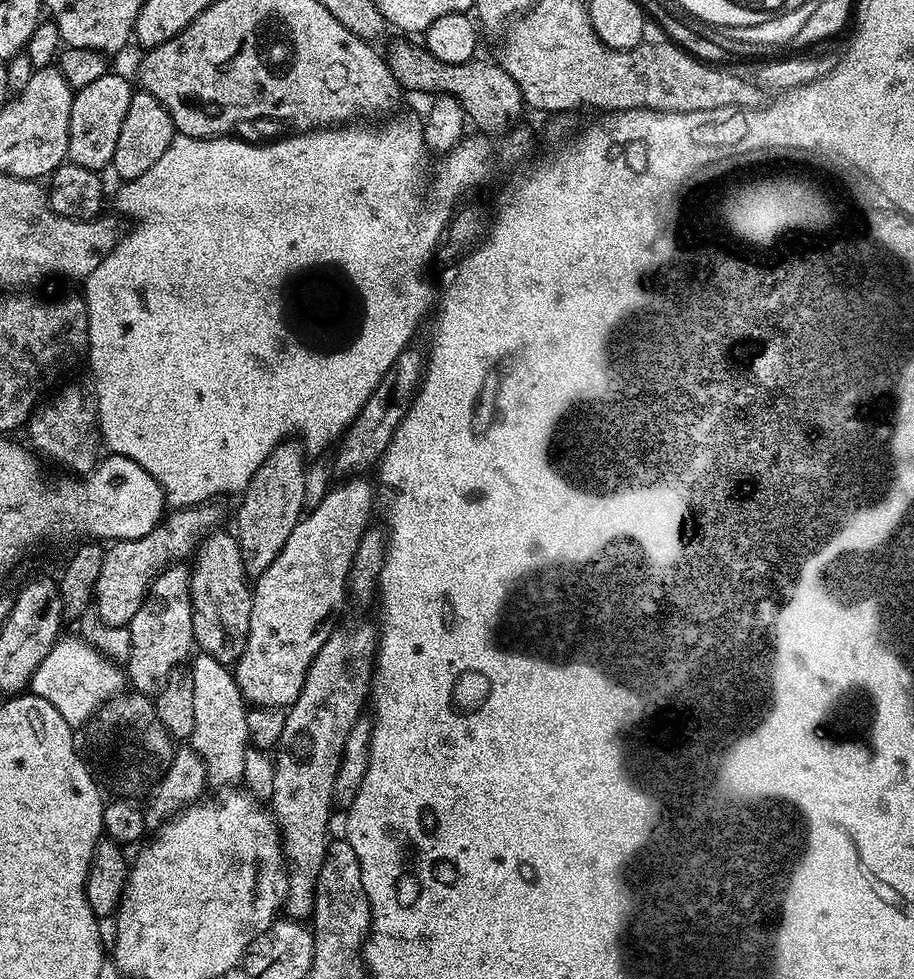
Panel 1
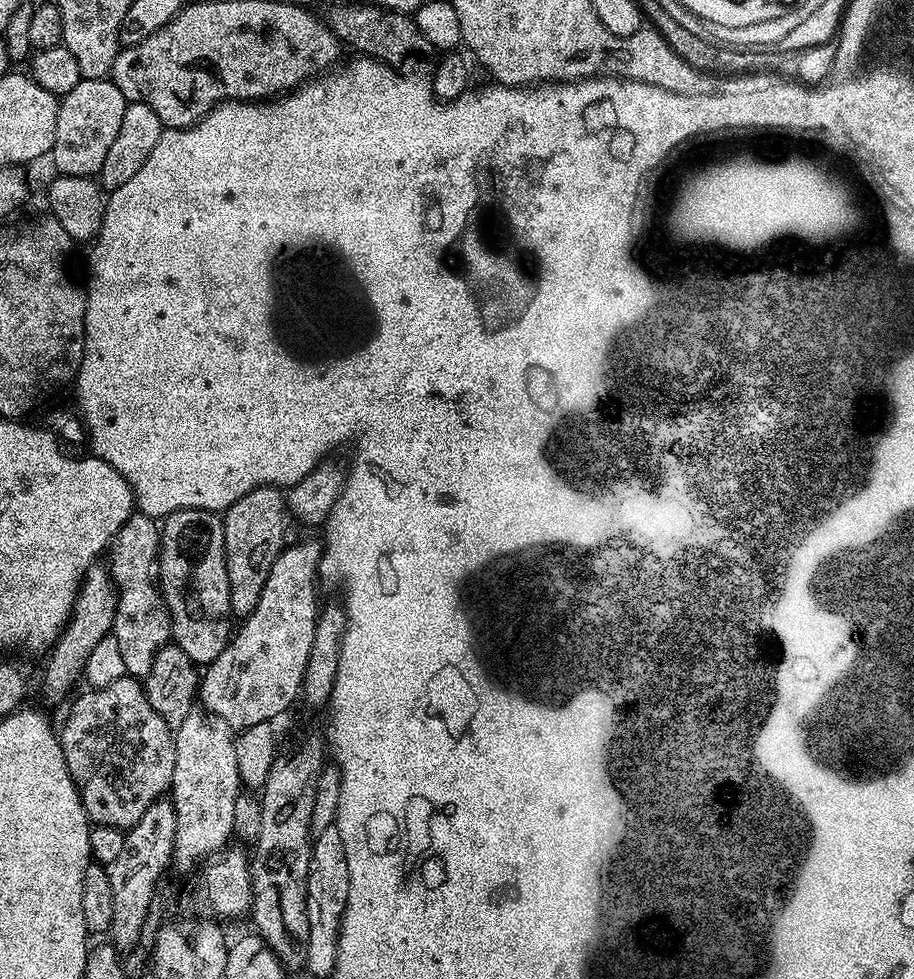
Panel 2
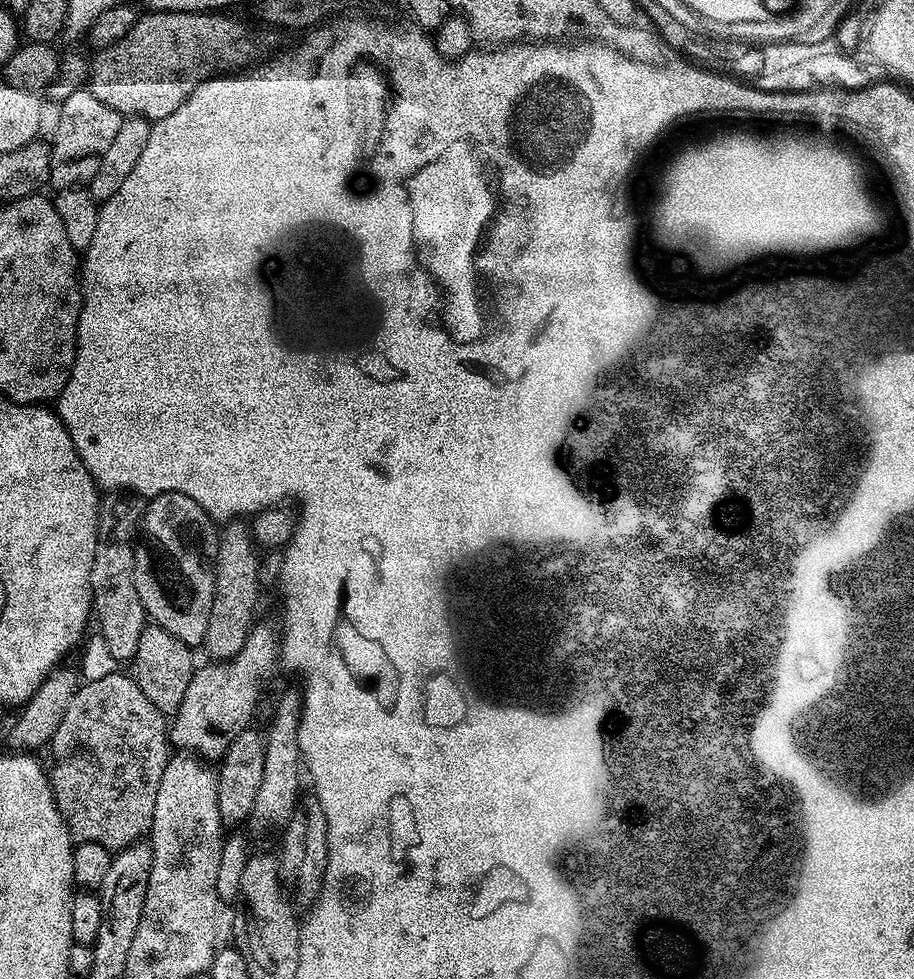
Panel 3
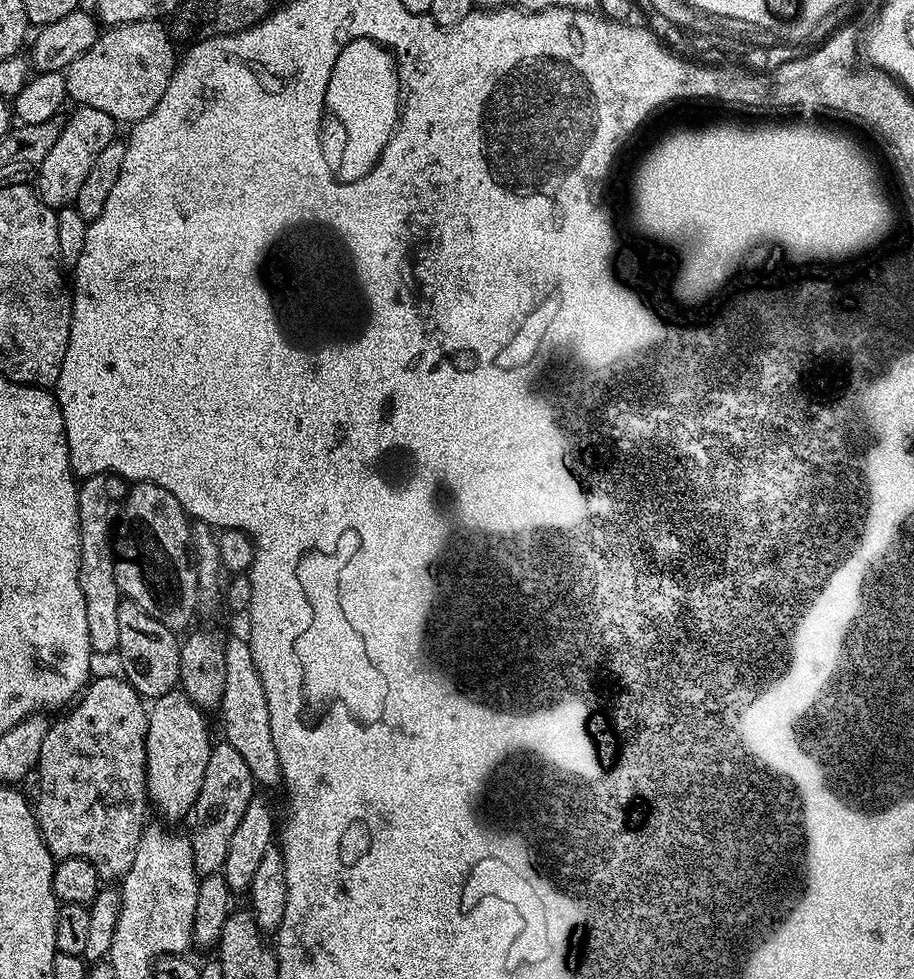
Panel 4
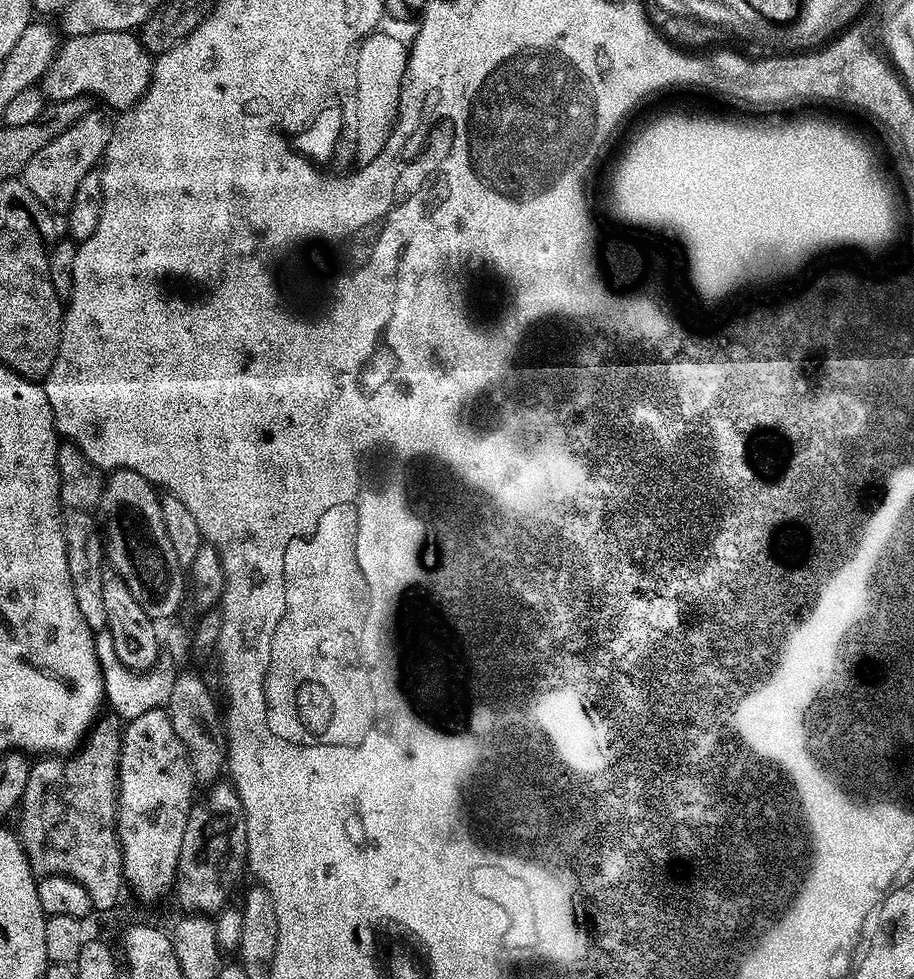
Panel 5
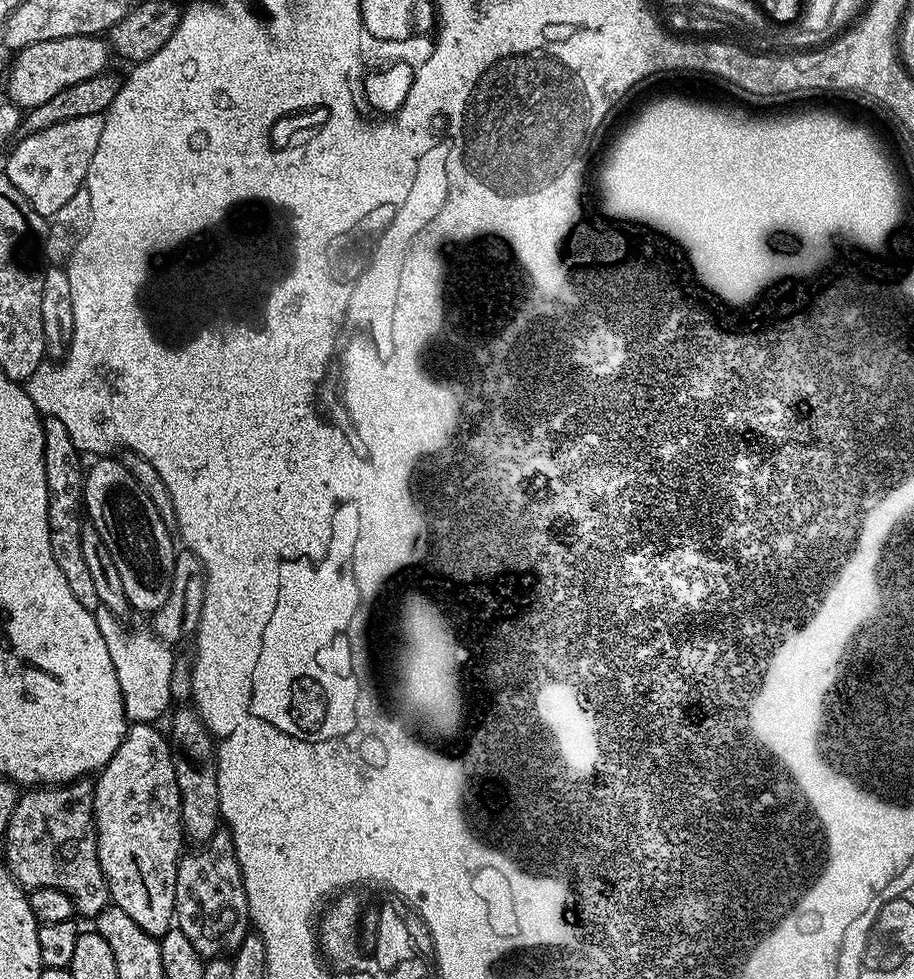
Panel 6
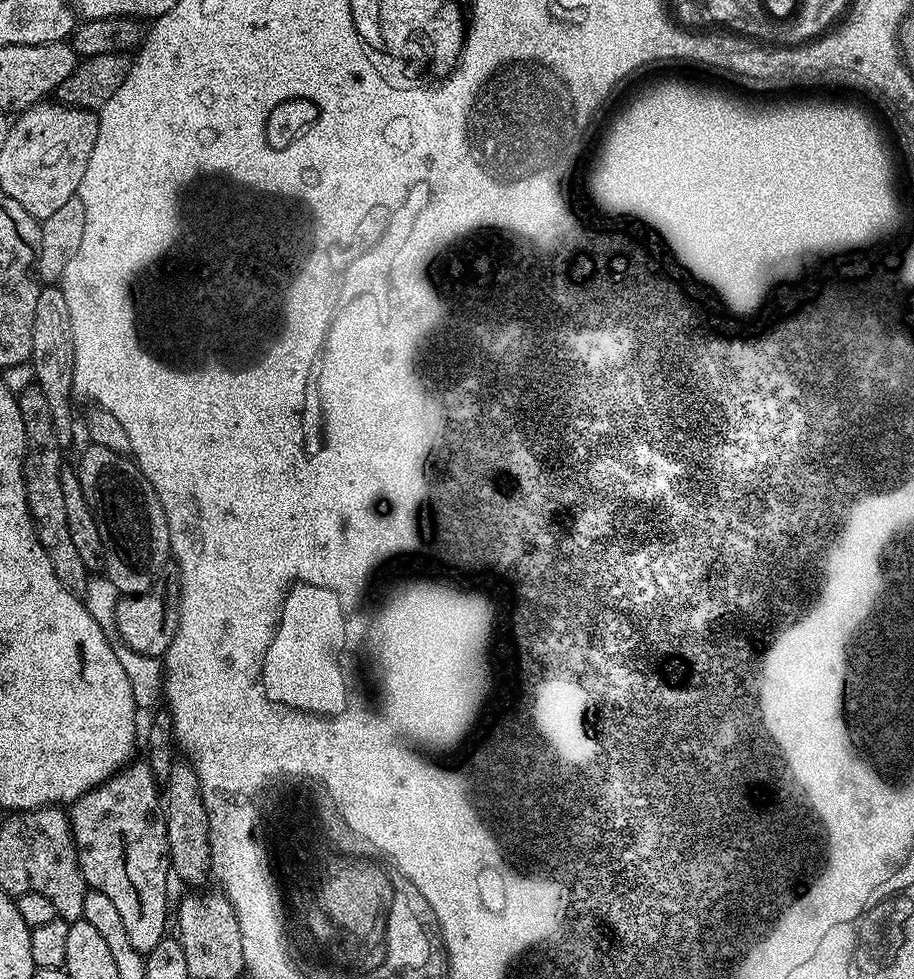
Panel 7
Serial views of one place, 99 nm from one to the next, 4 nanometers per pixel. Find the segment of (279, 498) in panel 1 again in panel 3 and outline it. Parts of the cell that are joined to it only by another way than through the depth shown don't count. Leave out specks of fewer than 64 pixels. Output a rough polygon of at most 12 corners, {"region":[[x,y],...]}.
{"region":[[249,525],[216,545],[207,659],[229,660],[254,627],[260,560]]}

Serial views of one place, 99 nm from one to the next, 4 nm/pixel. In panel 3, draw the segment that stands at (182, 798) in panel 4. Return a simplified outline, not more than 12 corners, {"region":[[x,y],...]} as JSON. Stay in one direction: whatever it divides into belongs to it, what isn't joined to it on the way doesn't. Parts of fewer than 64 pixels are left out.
{"region":[[257,623],[234,658],[197,667],[171,747],[219,761],[279,664]]}

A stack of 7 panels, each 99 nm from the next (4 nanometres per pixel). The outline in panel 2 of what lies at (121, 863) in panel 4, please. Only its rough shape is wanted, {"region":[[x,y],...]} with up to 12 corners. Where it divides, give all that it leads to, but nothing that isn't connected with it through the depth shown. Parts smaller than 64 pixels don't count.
{"region":[[127,674],[58,735],[93,825],[171,789],[176,737]]}

